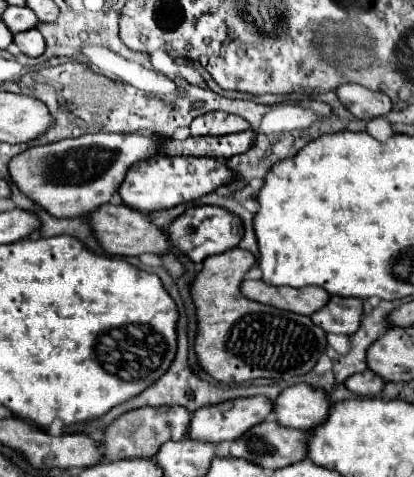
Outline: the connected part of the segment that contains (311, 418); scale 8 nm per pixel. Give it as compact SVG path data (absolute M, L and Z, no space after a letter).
M299 383L275 399L275 419L293 429L313 429L329 415L331 401L325 389Z

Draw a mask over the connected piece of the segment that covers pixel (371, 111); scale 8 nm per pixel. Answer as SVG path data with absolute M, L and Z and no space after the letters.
M341 85L335 89L335 93L339 101L345 105L345 109L357 119L383 117L391 111L391 99L385 93L371 91L363 85Z

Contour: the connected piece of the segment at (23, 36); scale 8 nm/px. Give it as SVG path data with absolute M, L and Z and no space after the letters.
M29 29L29 31L23 31L23 33L15 33L13 35L13 43L27 57L39 57L45 51L43 35L37 29Z

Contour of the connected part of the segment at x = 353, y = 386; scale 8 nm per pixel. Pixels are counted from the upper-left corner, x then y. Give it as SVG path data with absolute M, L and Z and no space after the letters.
M369 369L363 371L363 373L355 373L345 381L345 387L351 389L353 393L361 395L361 397L379 395L383 391L383 385L385 385L385 381L379 375L375 375L373 371L369 371Z

